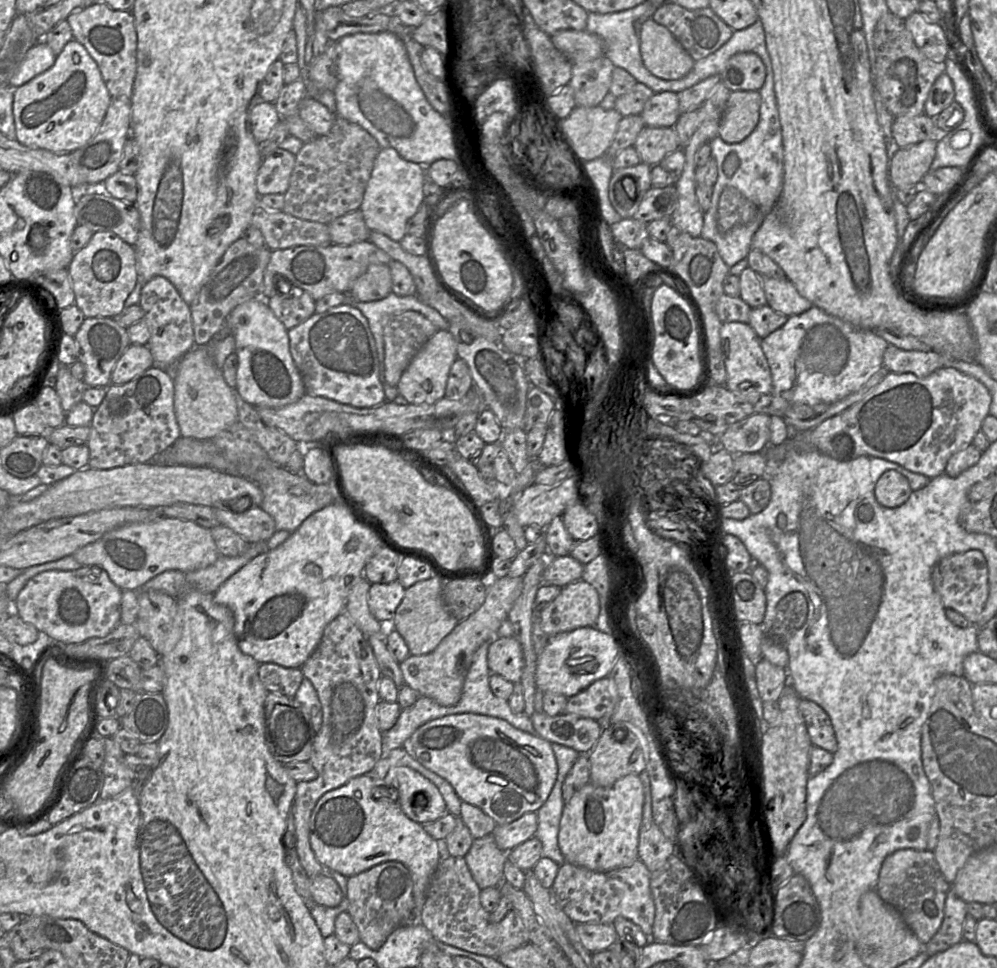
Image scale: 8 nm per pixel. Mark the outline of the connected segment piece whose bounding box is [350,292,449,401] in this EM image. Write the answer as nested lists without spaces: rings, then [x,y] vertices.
[[[391,292],[381,300],[368,302],[351,300],[350,303],[359,309],[368,320],[377,349],[379,378],[383,385],[386,400],[393,401],[399,393],[397,387],[391,386],[385,379],[384,361],[384,328],[390,317],[404,311],[417,311],[430,320],[439,330],[447,330],[449,322],[436,309],[423,303],[417,295],[398,296]]]

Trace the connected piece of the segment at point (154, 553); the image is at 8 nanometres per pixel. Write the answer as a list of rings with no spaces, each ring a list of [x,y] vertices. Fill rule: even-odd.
[[[161,516],[153,522],[127,524],[109,531],[97,541],[79,548],[72,556],[82,566],[96,565],[104,569],[111,581],[121,590],[136,591],[141,589],[147,581],[166,570],[195,571],[213,564],[220,555],[211,529],[193,521]]]

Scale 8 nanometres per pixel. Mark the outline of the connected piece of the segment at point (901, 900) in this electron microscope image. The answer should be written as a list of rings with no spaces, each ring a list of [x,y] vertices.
[[[900,849],[884,859],[875,890],[884,902],[900,913],[917,938],[926,944],[941,925],[950,888],[951,884],[941,873],[933,851]]]

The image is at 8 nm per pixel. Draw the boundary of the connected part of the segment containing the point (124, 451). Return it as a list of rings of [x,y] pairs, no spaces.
[[[152,366],[130,381],[107,387],[101,404],[94,409],[87,441],[89,448],[88,466],[94,469],[110,469],[129,464],[147,463],[172,446],[181,432],[174,412],[174,382],[171,375],[160,366]]]

